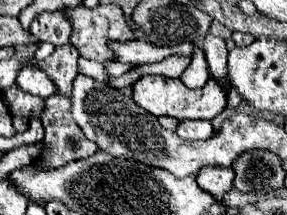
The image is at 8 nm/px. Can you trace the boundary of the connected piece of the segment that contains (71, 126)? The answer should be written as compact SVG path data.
M49 97L45 101L45 109L43 109L41 119L43 119L43 127L45 127L45 137L41 141L43 143L43 151L33 161L33 165L37 165L39 169L63 167L63 165L69 165L69 163L79 161L79 159L87 159L93 153L97 153L97 145L93 141L89 141L81 133L81 127L71 117L71 113L69 113L69 97Z

